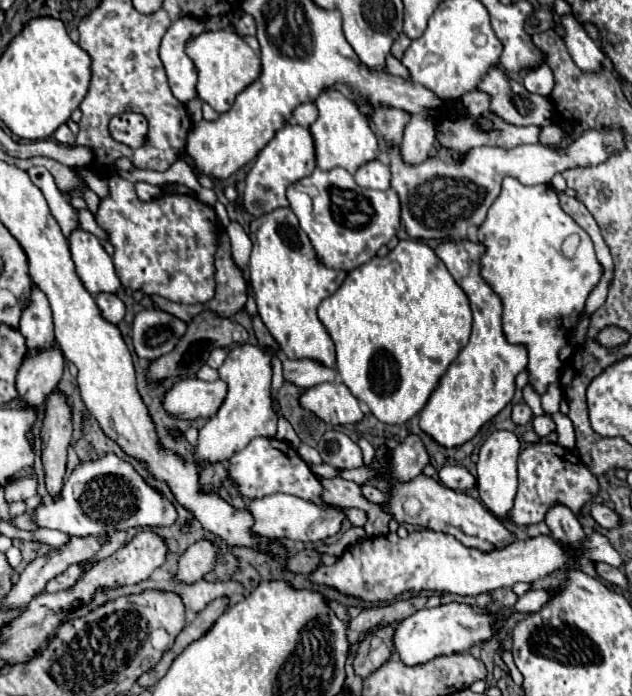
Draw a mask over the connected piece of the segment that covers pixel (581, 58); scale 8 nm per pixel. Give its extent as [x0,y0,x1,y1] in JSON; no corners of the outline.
[559,14,603,72]

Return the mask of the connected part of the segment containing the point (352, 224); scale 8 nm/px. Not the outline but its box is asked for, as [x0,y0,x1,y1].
[301,168,401,272]

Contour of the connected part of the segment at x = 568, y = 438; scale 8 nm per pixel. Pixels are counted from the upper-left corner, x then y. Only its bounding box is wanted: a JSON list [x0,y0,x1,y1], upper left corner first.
[551,412,575,450]

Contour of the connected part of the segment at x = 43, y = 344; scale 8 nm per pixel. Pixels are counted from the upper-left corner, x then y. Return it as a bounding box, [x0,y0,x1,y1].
[19,286,55,354]

